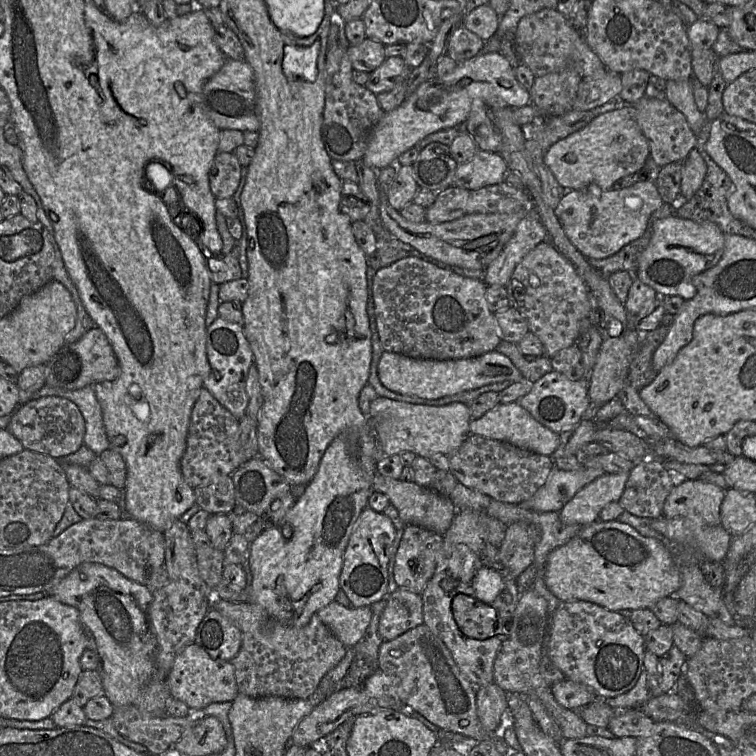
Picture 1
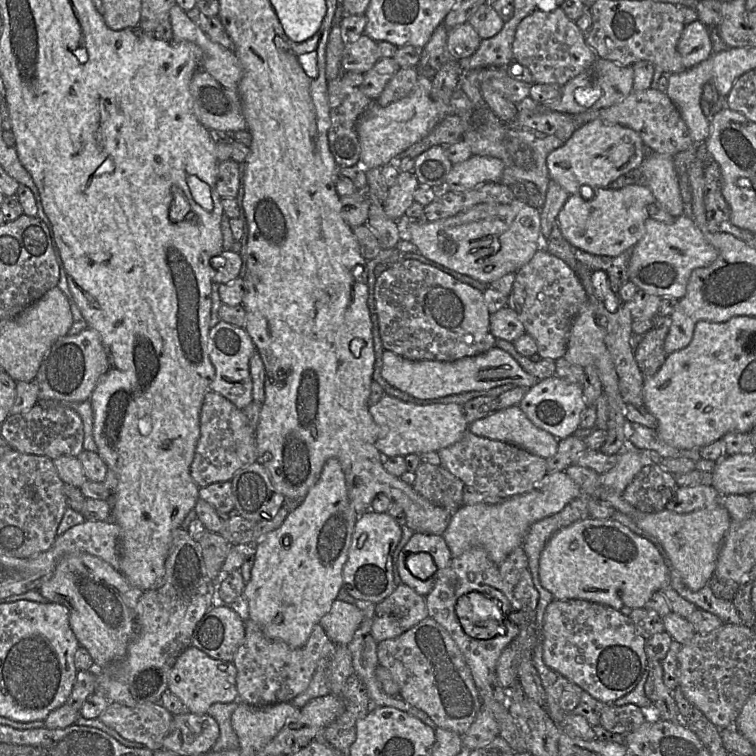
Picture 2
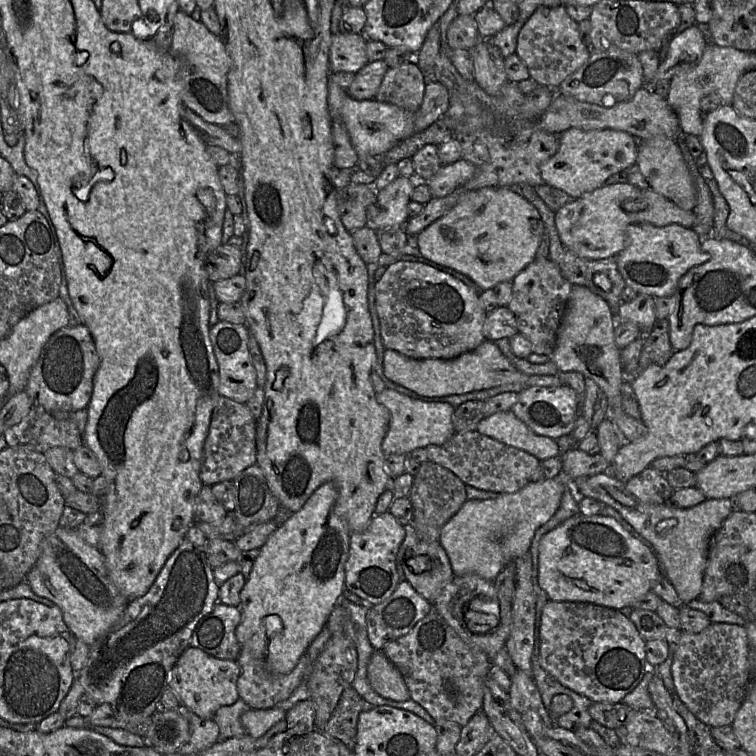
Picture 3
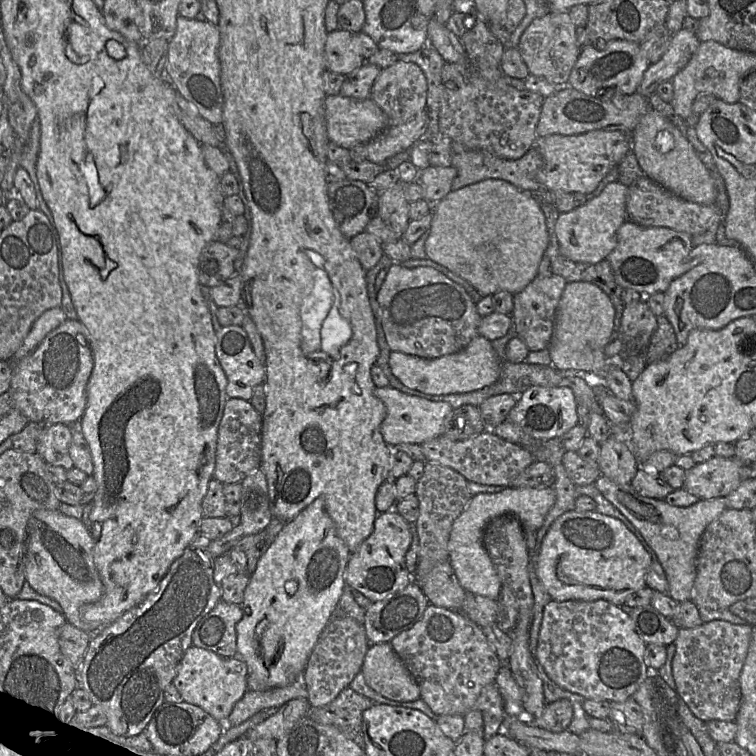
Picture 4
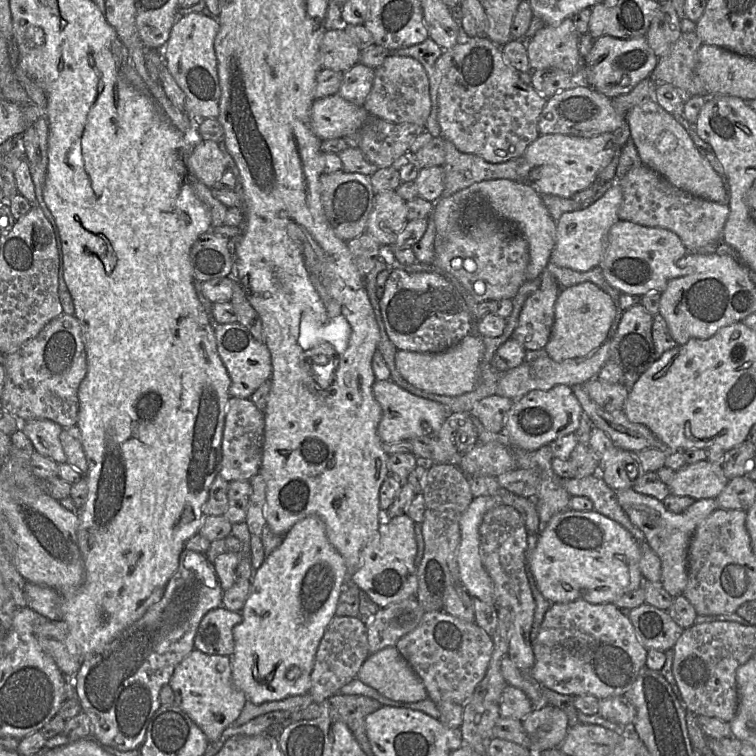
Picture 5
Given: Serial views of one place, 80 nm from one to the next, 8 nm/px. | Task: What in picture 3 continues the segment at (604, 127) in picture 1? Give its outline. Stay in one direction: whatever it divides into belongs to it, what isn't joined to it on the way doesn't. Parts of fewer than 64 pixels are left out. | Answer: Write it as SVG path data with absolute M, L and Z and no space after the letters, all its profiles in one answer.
M571 128L559 134L559 141L558 151L542 164L541 176L546 184L577 199L604 186L610 176L635 164L640 140L619 130Z

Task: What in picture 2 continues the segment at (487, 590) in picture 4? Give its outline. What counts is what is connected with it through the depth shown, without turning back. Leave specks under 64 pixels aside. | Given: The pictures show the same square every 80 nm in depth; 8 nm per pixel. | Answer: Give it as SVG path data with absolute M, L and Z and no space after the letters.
M565 471L548 473L541 483L532 490L503 498L497 504L462 505L452 514L450 522L442 534L452 557L458 557L472 547L484 548L490 559L499 566L513 550L523 545L529 528L537 521L561 511L576 499L578 506L586 513L587 500L591 497L580 494L578 485Z

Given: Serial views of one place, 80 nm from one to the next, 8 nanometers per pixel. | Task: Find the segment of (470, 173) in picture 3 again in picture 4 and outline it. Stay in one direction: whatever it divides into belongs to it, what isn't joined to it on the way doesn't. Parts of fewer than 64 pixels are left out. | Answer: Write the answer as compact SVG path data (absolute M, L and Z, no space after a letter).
M429 166L421 170L418 181L424 188L424 199L431 204L439 202L452 191L452 182L456 176L457 170L453 166Z

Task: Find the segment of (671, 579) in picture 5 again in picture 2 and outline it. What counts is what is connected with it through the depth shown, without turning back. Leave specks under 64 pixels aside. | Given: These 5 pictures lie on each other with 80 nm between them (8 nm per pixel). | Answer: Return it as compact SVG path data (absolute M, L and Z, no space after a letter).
M572 464L565 472L578 485L580 494L609 502L616 510L631 517L639 528L656 538L665 551L669 567L680 574L683 583L690 590L698 591L709 583L714 574L719 550L731 523L729 513L722 504L683 514L666 508L660 512L646 513L625 501L622 494L603 487L596 471Z

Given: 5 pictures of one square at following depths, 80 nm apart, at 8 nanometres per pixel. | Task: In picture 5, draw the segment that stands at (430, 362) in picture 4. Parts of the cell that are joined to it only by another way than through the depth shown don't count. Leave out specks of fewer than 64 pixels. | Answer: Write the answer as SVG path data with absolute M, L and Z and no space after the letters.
M470 334L443 352L420 353L398 350L395 354L395 363L401 376L414 387L437 395L457 396L474 389L484 351L482 337Z

